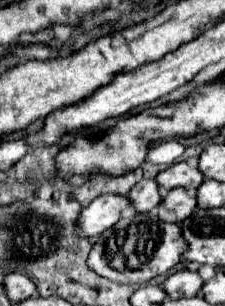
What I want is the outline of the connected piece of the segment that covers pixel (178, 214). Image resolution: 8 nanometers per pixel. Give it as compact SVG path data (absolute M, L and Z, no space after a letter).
M176 188L170 190L158 204L158 216L164 222L180 224L184 218L192 214L194 208L196 208L196 198L188 194L184 188Z

